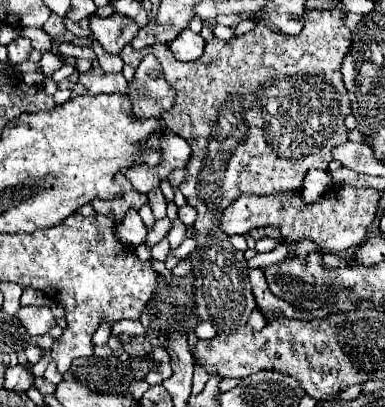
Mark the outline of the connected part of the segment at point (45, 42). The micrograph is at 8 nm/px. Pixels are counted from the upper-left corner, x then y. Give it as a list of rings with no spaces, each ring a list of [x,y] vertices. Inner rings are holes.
[[[23,29],[21,35],[25,35],[27,39],[31,39],[33,49],[37,51],[51,51],[51,37],[43,31],[43,29]]]

